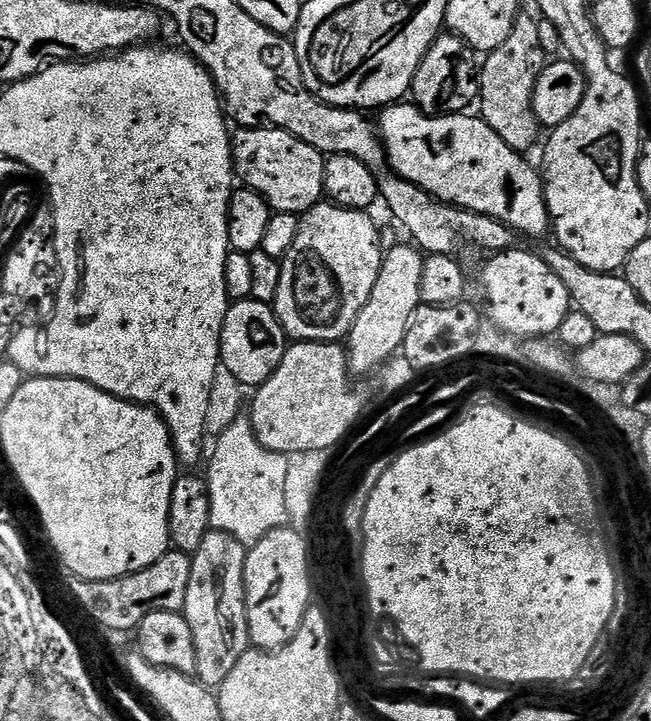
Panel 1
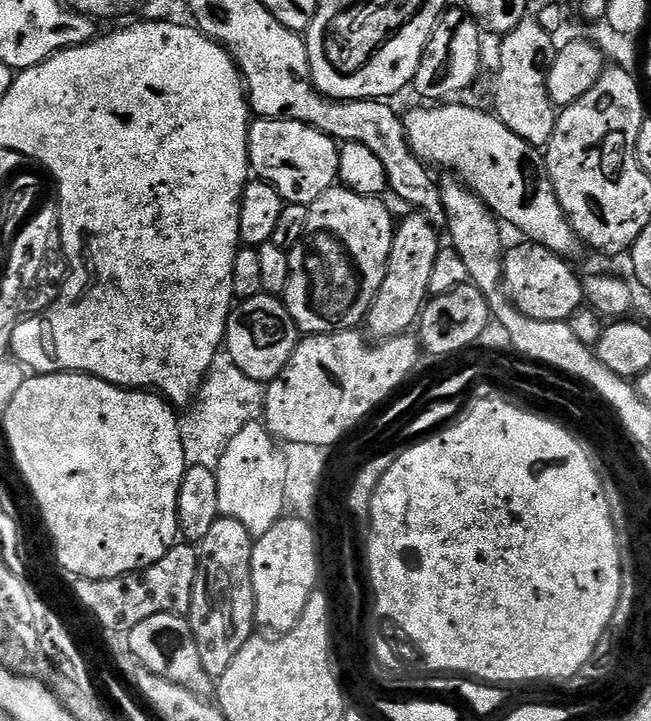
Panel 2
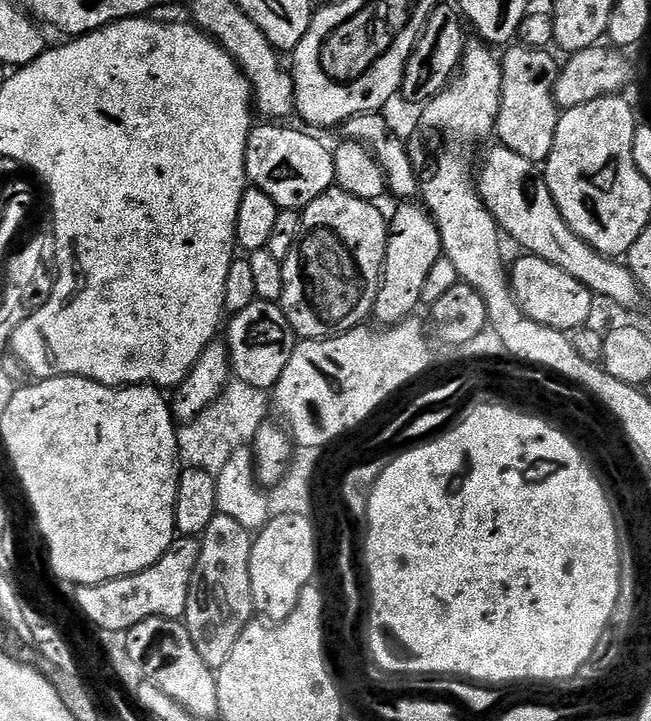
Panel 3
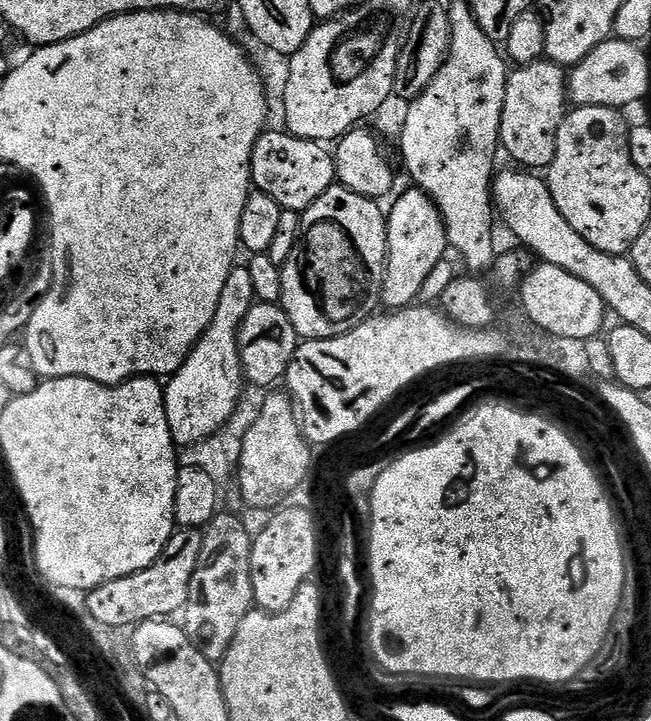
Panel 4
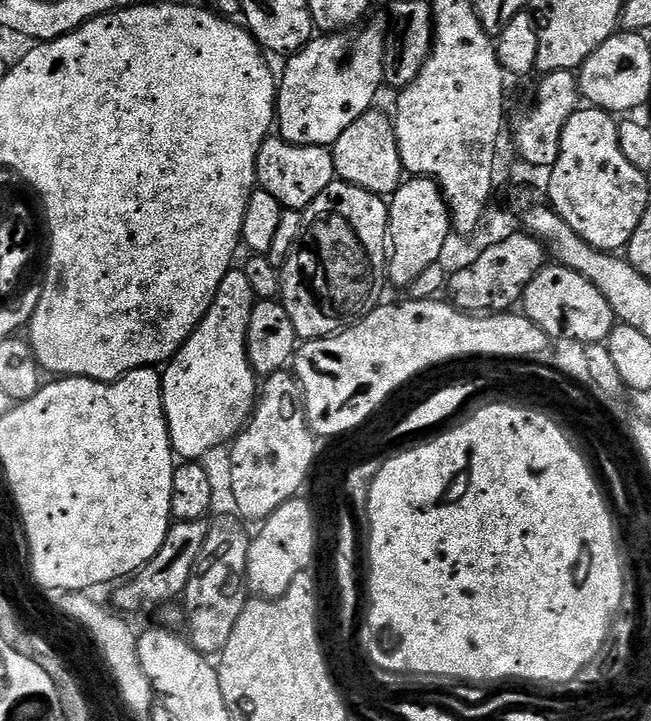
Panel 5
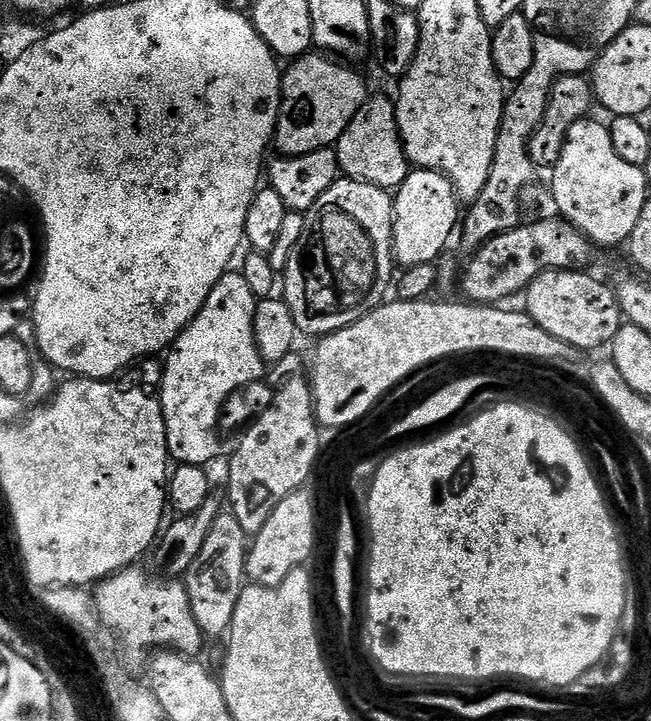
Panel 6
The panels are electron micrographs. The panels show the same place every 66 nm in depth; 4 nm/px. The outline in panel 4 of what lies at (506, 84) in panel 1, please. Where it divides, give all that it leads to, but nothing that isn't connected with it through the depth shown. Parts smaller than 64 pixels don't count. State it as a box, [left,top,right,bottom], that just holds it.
[500,58,570,170]

